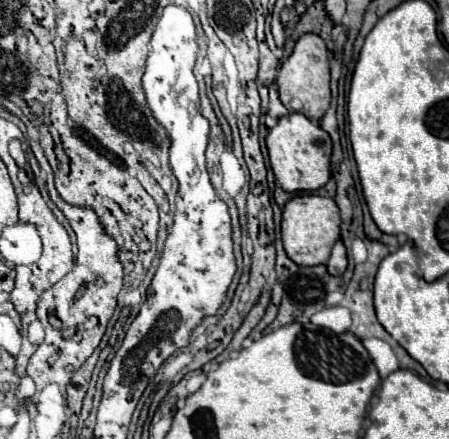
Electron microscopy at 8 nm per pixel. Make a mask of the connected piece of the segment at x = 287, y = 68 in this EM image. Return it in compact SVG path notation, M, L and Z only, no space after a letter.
M303 34L297 44L293 54L281 64L279 76L277 76L277 86L279 86L279 96L283 106L289 112L301 112L313 122L317 122L329 108L331 100L331 88L329 88L329 52L321 36L317 34Z

